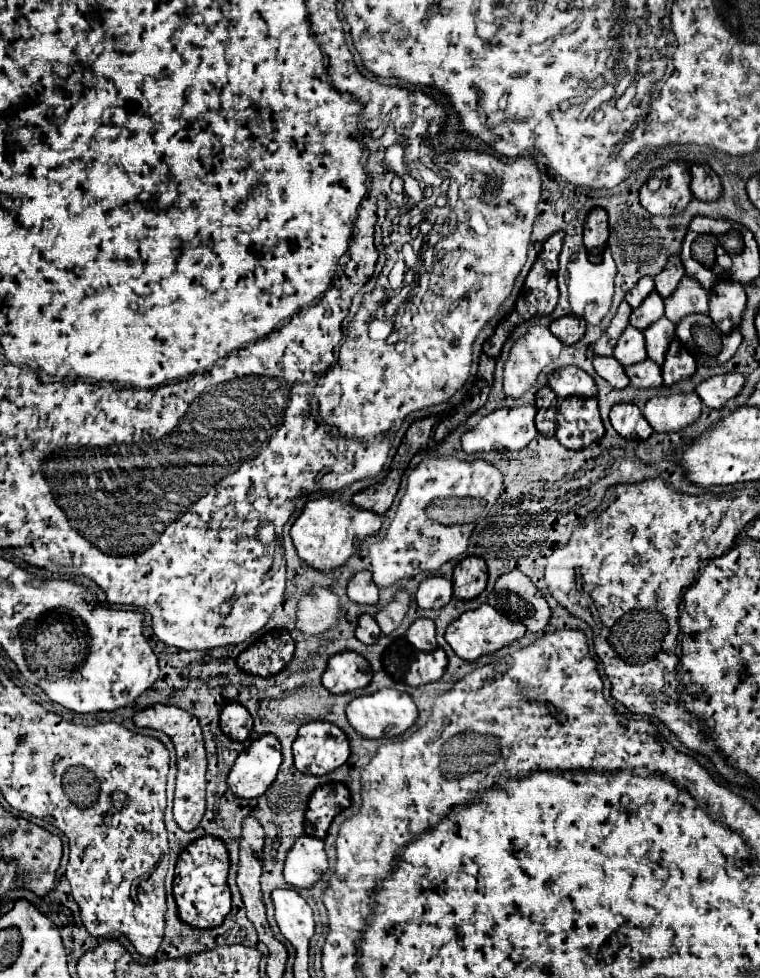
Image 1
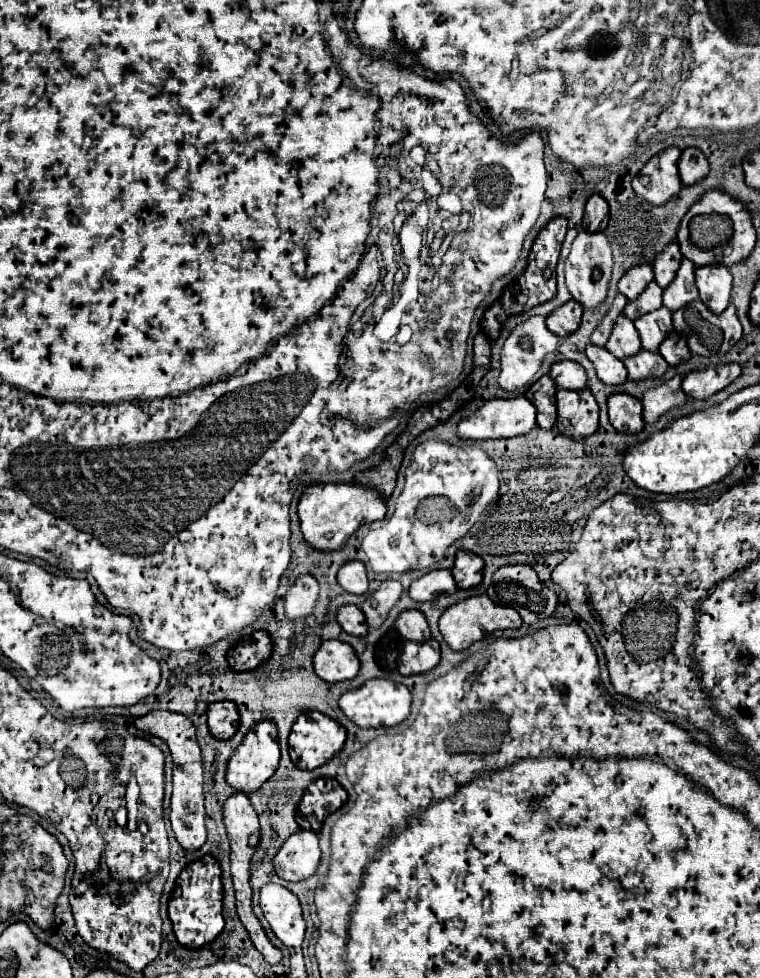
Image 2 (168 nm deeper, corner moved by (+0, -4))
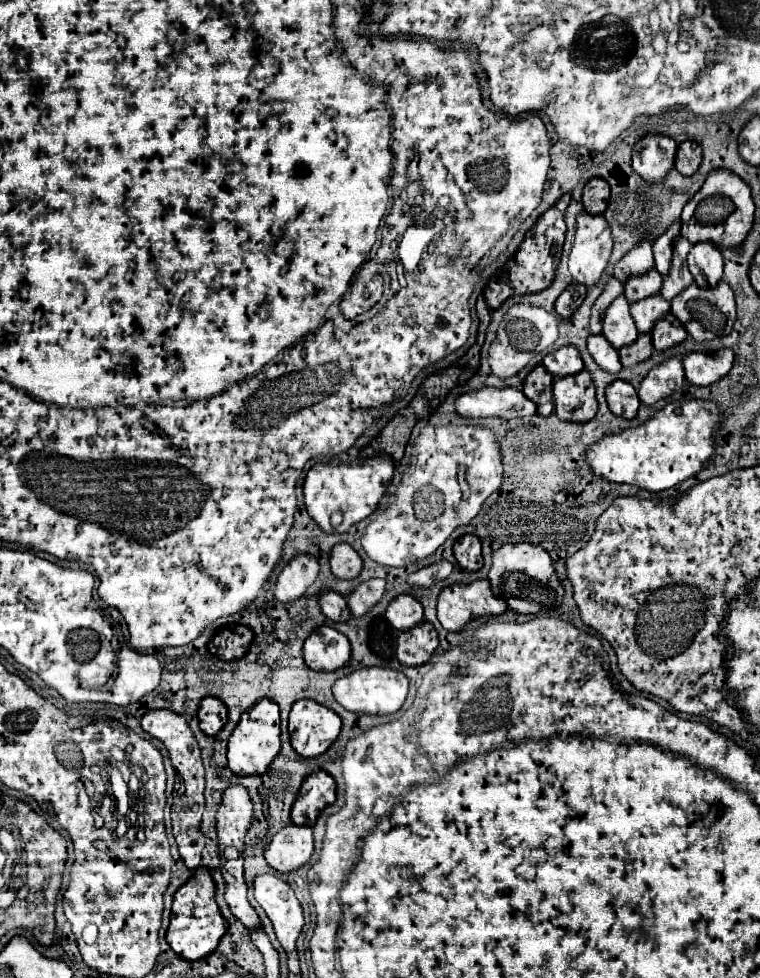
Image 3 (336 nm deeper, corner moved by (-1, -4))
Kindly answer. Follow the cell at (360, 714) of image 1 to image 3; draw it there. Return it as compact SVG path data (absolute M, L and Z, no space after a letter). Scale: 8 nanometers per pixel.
M368 667L354 671L342 679L338 679L332 687L334 699L352 713L368 713L368 715L390 715L402 709L406 695L408 695L408 679L400 671L382 669L382 667Z

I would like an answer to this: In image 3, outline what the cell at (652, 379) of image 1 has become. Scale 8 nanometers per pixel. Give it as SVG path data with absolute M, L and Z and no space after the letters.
M640 335L632 345L628 347L622 347L618 353L620 353L620 361L624 367L634 367L646 359L650 359L652 355L652 341L650 341L650 335Z

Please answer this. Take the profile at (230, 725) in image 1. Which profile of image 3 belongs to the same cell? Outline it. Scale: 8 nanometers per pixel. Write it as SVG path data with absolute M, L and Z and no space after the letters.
M204 697L198 709L200 729L206 735L216 735L228 721L228 707L216 697Z

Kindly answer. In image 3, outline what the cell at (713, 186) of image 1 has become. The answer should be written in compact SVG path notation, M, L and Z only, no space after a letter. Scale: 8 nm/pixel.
M686 141L686 143L682 143L678 147L674 167L682 175L694 175L696 169L700 167L700 161L702 161L702 149L700 149L700 145L694 143L694 141Z

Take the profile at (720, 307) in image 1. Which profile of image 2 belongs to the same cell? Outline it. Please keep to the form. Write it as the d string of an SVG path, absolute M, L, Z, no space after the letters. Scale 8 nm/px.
M705 265L695 269L695 285L701 301L711 307L713 313L727 309L731 301L731 273L725 265Z

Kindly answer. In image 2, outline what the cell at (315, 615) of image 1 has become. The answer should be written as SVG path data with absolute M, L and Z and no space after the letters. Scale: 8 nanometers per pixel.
M299 575L295 579L295 583L291 585L291 589L287 591L287 595L283 597L287 617L291 617L291 619L307 617L307 613L311 613L315 601L317 601L317 593L319 593L319 585L317 585L315 577Z

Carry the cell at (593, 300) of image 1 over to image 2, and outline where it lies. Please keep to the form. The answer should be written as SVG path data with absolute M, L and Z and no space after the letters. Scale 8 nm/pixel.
M581 229L579 235L575 237L575 241L571 245L571 253L565 261L565 281L567 281L567 289L571 291L573 299L579 301L587 309L597 307L607 295L607 283L611 279L611 267L613 267L611 245L609 245L605 233L603 231L589 233L589 231Z

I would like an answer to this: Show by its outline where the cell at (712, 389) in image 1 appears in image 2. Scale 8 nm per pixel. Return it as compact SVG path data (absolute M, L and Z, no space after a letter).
M727 363L717 367L705 367L691 371L683 377L683 391L693 399L707 399L733 383L741 375L739 363Z

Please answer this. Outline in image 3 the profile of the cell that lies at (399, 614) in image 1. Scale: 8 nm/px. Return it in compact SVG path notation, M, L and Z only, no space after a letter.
M370 579L362 585L358 585L352 595L348 597L348 607L354 617L364 617L386 593L386 581L384 579Z

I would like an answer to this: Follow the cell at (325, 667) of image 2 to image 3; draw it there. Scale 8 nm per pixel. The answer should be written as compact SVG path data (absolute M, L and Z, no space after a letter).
M320 627L304 641L304 661L314 671L342 669L350 655L350 641L332 627Z

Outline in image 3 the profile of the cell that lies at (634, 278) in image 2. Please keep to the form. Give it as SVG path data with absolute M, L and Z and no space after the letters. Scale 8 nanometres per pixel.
M644 241L642 245L634 247L630 253L626 253L620 263L614 267L614 277L618 281L628 281L628 277L638 277L648 273L648 269L654 267L654 255L652 255L652 245Z

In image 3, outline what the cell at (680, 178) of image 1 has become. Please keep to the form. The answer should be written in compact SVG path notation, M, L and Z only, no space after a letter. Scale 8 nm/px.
M648 135L640 139L634 147L632 169L640 175L642 181L656 185L664 183L668 173L674 167L678 145L666 135Z

